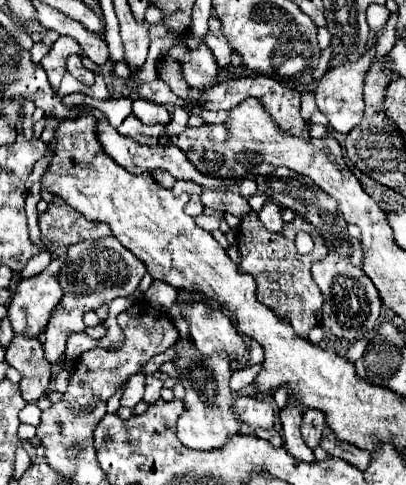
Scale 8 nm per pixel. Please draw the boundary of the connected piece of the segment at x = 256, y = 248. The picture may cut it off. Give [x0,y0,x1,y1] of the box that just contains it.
[236,212,328,338]

